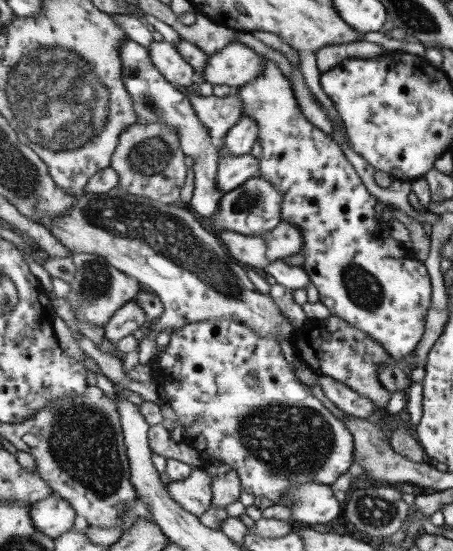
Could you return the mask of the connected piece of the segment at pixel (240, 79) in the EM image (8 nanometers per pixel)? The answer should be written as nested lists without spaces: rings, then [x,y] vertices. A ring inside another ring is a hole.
[[[234,43],[210,55],[204,79],[211,86],[226,85],[240,89],[262,77],[266,71],[266,57],[245,44]]]

